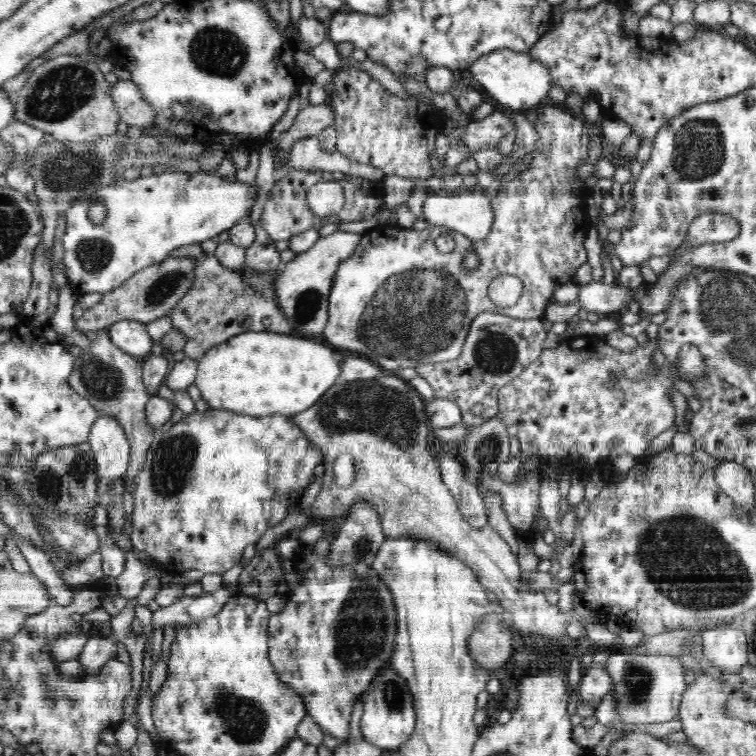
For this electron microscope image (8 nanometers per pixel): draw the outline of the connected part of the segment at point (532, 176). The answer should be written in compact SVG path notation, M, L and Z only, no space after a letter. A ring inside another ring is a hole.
M546 102L544 106L537 106L537 120L534 123L536 133L538 133L538 142L536 147L531 152L532 161L529 164L529 169L517 173L512 181L500 186L497 196L491 200L491 207L493 210L493 223L489 233L478 242L470 241L466 235L456 232L450 228L440 228L432 225L424 230L414 230L399 228L398 226L376 227L362 234L361 242L356 246L356 250L346 262L342 262L339 270L336 272L334 284L330 288L329 302L328 302L328 320L324 327L324 338L339 349L354 350L362 353L362 356L368 360L378 364L384 371L394 373L399 368L418 368L422 362L429 360L432 363L439 363L444 361L455 361L461 353L465 338L472 320L476 318L476 314L480 312L496 312L508 315L512 318L529 319L543 316L545 308L548 305L548 300L552 296L552 292L558 288L559 285L576 283L575 275L578 272L578 267L586 262L586 248L584 247L584 240L588 234L589 228L594 225L587 213L586 195L581 192L578 179L576 179L576 170L580 168L580 164L584 164L588 159L588 147L590 143L590 134L592 128L585 122L584 116L576 115L568 110L563 104L554 105ZM440 234L450 234L454 238L455 248L451 253L440 252L434 245L436 238ZM473 250L479 258L479 265L474 272L467 272L464 268L464 258L466 252ZM501 275L512 275L524 280L524 290L521 292L520 298L516 301L514 306L508 308L499 307L488 294L488 287L494 278Z

